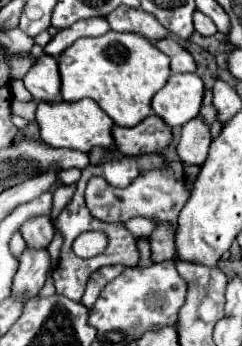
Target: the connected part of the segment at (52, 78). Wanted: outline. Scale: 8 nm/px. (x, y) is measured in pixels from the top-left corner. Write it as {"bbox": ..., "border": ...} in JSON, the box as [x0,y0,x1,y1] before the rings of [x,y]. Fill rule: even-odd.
{"bbox":[24,56,60,102],"border":[[[42,56],[38,64],[24,76],[24,86],[36,102],[58,102],[60,96],[60,72],[58,62],[52,56]]]}

